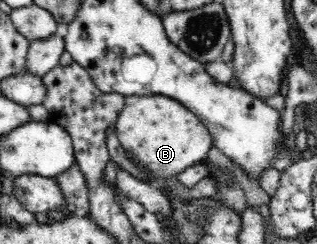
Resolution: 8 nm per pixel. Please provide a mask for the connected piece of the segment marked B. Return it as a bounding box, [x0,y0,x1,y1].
[114,95,218,210]

